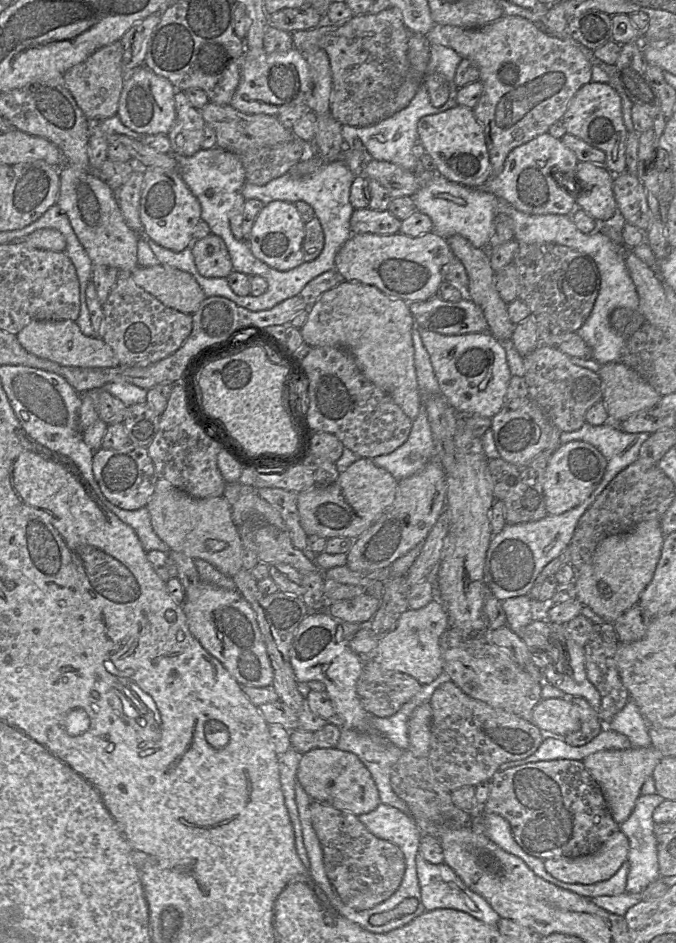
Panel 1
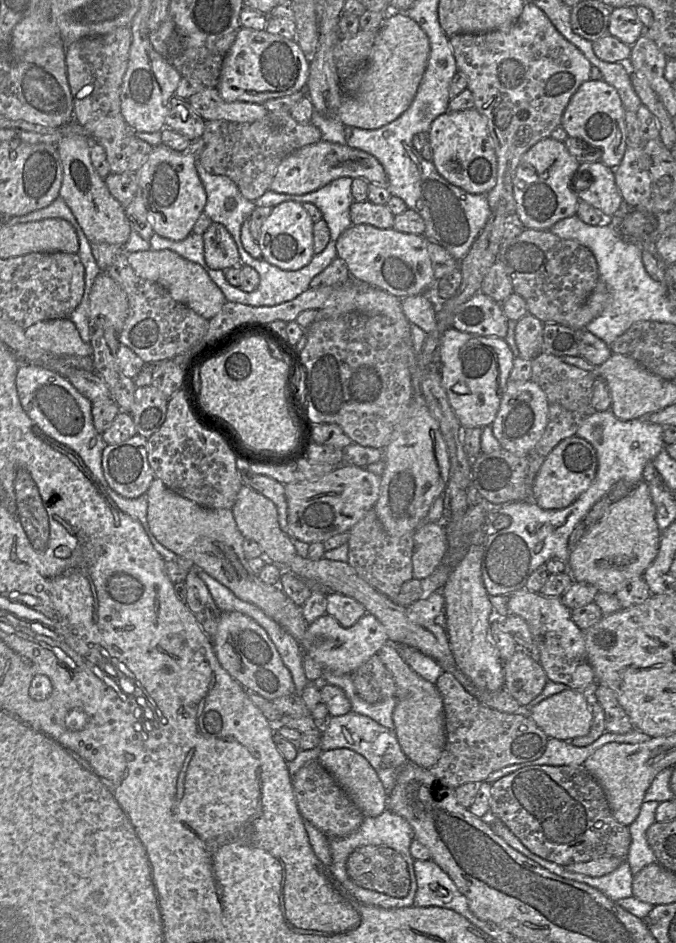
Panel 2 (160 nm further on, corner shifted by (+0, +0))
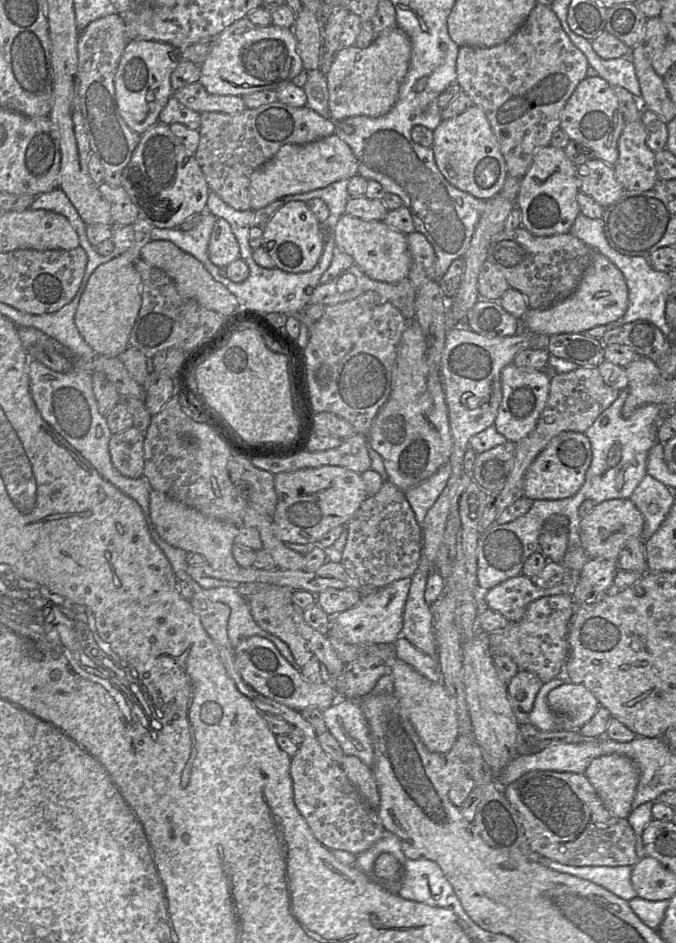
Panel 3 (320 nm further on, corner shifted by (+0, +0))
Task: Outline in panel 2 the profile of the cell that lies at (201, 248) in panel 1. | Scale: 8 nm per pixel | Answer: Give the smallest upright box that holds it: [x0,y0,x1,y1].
[203,222,241,271]

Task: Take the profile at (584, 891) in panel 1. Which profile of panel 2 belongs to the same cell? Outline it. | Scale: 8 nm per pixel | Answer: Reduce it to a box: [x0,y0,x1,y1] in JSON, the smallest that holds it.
[540,857,633,902]

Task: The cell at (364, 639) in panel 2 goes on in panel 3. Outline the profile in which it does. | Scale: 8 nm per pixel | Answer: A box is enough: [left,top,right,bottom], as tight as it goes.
[331,578,411,645]

